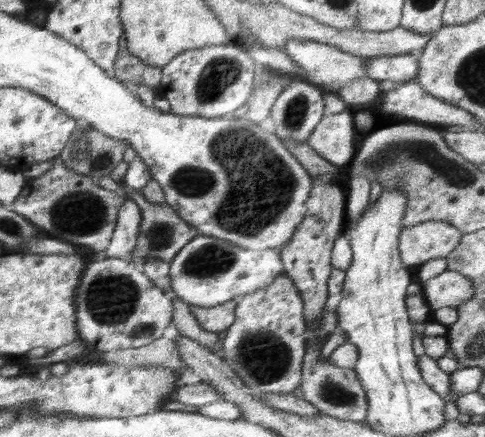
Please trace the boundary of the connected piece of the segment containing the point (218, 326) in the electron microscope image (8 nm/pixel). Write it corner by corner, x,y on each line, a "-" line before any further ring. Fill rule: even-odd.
231,299
215,307
189,306
191,314
197,319
199,326
207,332
220,333
227,331
235,320
235,308
238,299

